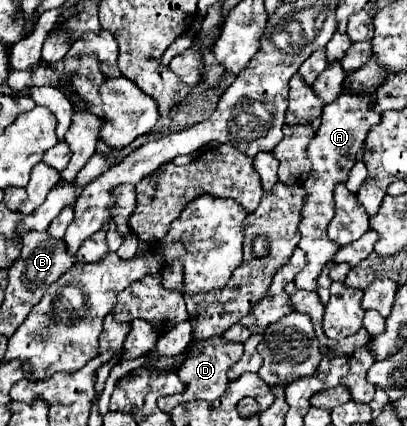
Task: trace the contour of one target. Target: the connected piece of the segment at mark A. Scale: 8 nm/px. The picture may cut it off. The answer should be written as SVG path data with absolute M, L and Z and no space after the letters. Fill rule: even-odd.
M341 94L335 102L331 102L323 108L321 126L317 130L317 136L311 140L311 144L307 148L309 160L313 162L313 170L305 182L305 186L309 188L309 196L307 196L307 202L303 208L301 224L299 224L299 232L301 232L299 248L307 254L307 266L293 280L299 290L317 290L319 274L323 272L323 268L329 262L333 262L333 256L339 250L339 246L333 240L329 240L329 236L327 236L327 226L335 216L333 192L335 192L337 184L347 182L349 170L357 162L355 156L357 156L361 144L365 142L369 128L379 124L379 120L381 120L381 114L371 108L369 96Z

